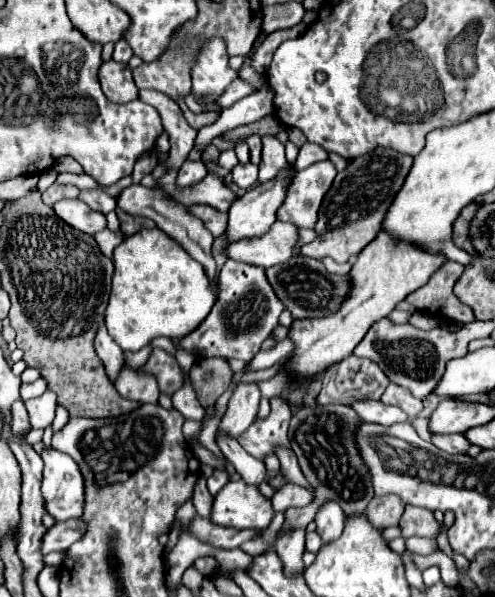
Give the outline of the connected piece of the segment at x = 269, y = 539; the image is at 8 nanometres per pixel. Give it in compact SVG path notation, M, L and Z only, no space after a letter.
M284 512L275 514L270 526L264 530L260 537L247 541L240 546L240 549L248 552L252 556L263 554L273 545L273 533L279 531L279 523L284 523Z

